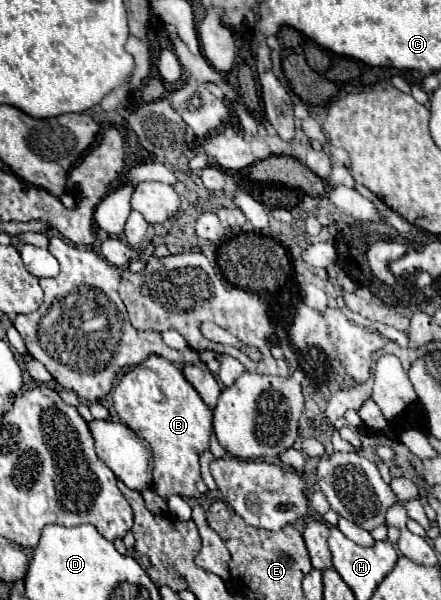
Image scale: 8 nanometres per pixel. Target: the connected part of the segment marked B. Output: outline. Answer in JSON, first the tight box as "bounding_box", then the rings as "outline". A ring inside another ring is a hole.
{"bounding_box":[113,355,213,501],"outline":[[[157,355],[147,357],[123,375],[113,393],[113,401],[121,421],[151,445],[155,459],[153,489],[161,499],[167,501],[171,495],[197,499],[209,491],[201,479],[199,455],[205,452],[205,447],[209,449],[213,413],[175,363]]]}

